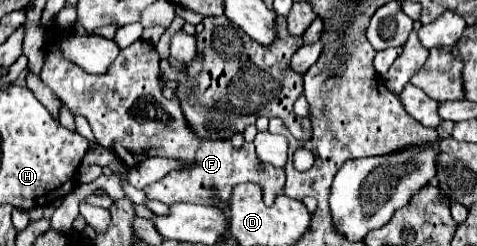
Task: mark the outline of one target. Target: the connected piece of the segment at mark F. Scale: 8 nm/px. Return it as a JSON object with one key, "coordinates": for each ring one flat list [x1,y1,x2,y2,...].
{"coordinates":[[69,31,55,33,47,39,45,65,41,69,41,81,53,89,53,93,71,109,71,113,85,115,95,141,107,149,113,149,117,157,133,167,147,157,171,157,189,161,189,167,175,169,165,175,159,183,145,187,149,199,173,203,199,203,199,205,229,205,233,187,237,183,257,183,263,189,263,201,267,205,275,203,275,197,285,189,285,171,271,165,263,165,255,155,255,145,251,149,233,149,229,140,197,137,181,111,179,101,165,99,161,95,161,75,159,75,159,53,147,41,135,41,133,45,120,51,113,65,103,75,89,75,75,63,69,63,61,55,59,43,69,37]]}

